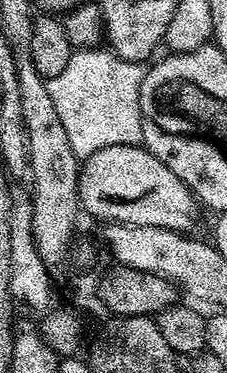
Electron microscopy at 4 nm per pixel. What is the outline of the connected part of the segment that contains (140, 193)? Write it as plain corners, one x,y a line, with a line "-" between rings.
114,144
83,159
78,192
83,213
92,218
101,218
104,224
121,222
127,226
157,226
189,236
195,235
200,226
202,206
192,189
178,176
174,176
174,172
170,172
170,168
166,168
166,164
162,164
162,160
144,149
143,145

